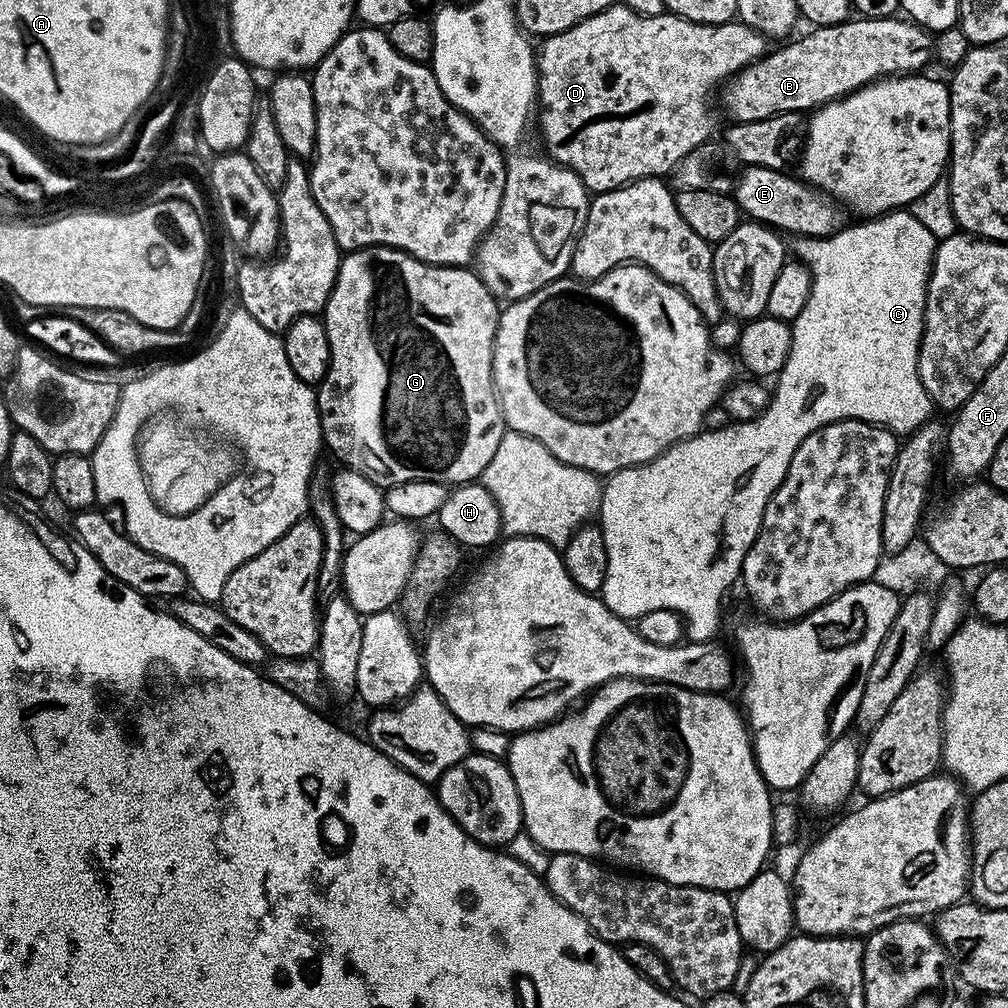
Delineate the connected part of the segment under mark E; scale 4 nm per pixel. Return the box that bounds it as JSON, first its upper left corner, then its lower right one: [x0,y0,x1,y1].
[734,167,846,238]

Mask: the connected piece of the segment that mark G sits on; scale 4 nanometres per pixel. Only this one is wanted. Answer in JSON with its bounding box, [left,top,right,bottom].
[322,246,506,486]

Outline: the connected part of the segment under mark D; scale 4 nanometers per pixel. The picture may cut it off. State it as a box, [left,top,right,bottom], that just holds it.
[536,2,766,194]

